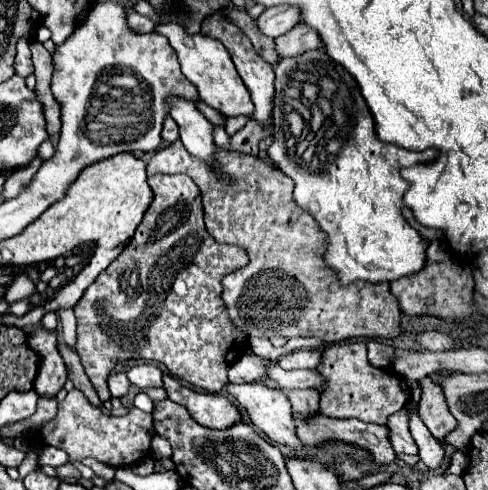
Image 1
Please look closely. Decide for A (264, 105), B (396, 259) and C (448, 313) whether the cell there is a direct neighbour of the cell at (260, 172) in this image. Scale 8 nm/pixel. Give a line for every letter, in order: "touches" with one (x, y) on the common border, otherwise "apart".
A: apart
B: touches (324, 232)
C: touches (394, 296)

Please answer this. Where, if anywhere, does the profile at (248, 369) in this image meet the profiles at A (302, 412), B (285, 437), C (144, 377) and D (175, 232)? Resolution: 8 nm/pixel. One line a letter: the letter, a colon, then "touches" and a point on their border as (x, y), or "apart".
A: apart
B: touches (246, 382)
C: apart
D: touches (234, 362)

